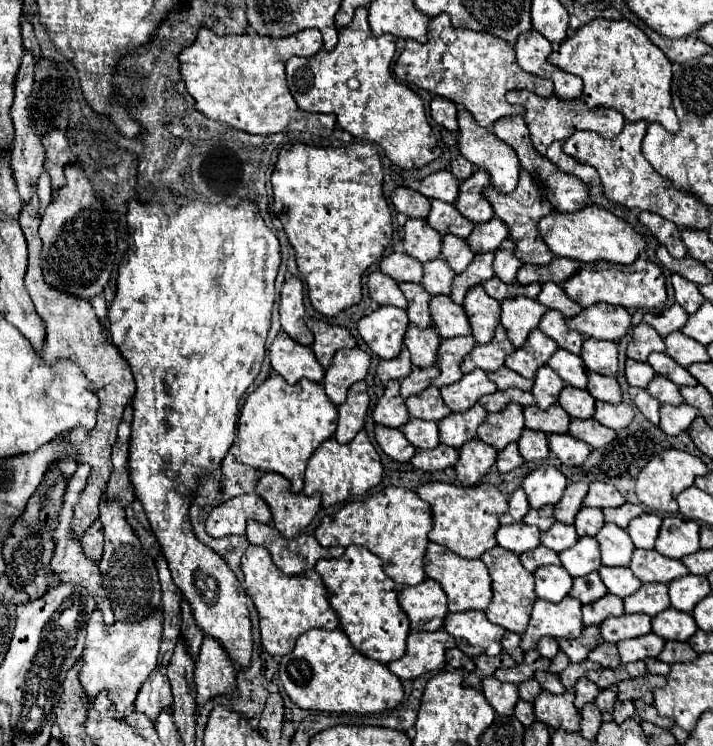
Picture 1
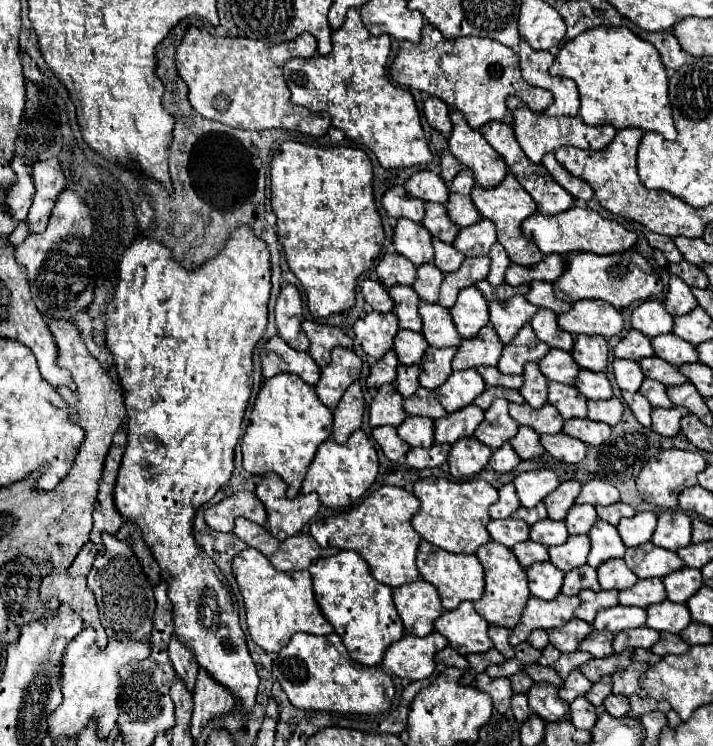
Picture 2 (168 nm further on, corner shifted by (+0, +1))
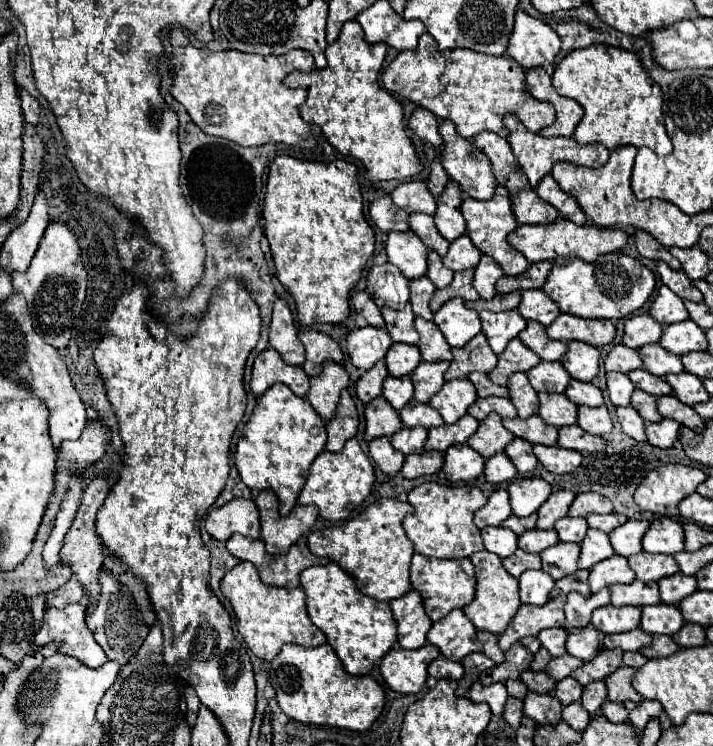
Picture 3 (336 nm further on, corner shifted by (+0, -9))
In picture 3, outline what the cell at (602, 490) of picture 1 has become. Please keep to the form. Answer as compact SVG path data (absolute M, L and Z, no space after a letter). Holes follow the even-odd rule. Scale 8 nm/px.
M596 492L578 494L568 510L570 516L588 516L588 514L610 514L612 502Z

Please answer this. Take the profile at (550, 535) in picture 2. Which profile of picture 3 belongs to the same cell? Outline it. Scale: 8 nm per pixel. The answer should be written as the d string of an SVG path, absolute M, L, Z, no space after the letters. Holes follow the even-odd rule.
M534 528L534 530L528 530L528 532L518 536L518 546L526 552L540 554L542 550L546 550L554 544L558 544L556 530L538 530L538 528Z

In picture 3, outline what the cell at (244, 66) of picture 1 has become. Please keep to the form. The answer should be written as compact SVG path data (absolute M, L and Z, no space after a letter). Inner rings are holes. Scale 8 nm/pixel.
M174 28L170 32L170 44L172 44L172 58L170 58L170 70L172 70L172 88L170 94L186 108L192 122L204 130L204 134L218 136L230 142L236 142L240 146L262 146L268 142L284 142L290 146L312 146L310 136L310 124L306 124L300 114L298 106L306 100L304 90L288 90L282 88L282 78L286 78L288 72L294 70L312 70L314 58L306 50L290 50L284 56L256 56L256 54L242 54L236 50L224 50L224 52L204 52L194 48L184 40L184 34L180 28Z

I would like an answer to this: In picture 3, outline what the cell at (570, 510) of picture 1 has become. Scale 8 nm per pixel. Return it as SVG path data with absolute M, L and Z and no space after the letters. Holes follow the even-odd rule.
M556 490L554 494L550 494L550 498L538 508L536 528L540 528L540 530L554 528L554 522L568 514L568 508L570 508L574 496L576 494L570 490Z

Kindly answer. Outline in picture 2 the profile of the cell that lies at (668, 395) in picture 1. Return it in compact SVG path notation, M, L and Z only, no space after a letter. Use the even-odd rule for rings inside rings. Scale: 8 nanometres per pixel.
M646 378L640 392L650 400L650 404L654 408L672 408L674 404L668 400L668 390L666 386L662 386L660 382L652 380L652 378Z

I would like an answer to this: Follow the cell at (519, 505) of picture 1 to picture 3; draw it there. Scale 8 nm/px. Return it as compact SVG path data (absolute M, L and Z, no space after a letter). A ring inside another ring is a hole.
M496 490L486 506L482 506L476 516L474 516L474 524L478 528L486 528L486 526L500 526L508 516L512 514L510 510L510 500L508 500L508 492L506 490Z

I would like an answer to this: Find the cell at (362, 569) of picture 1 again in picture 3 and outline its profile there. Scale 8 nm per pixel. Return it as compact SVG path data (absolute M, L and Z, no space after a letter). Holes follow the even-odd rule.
M328 564L328 566L312 566L306 568L300 574L300 586L306 592L306 610L310 620L314 622L314 626L318 626L324 634L328 644L334 648L336 656L340 658L344 670L350 676L362 676L368 674L372 670L372 666L396 644L396 620L392 616L392 610L386 602L378 602L374 598L368 598L364 594L358 592L356 588L356 580L344 572L338 564Z

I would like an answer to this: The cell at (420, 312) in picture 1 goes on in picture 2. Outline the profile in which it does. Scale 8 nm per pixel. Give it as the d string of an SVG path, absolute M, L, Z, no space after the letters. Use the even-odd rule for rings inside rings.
M398 284L398 286L392 286L388 292L390 292L390 296L396 304L396 316L400 320L400 328L420 332L422 330L422 320L420 320L420 314L418 314L420 298L414 292L414 288Z

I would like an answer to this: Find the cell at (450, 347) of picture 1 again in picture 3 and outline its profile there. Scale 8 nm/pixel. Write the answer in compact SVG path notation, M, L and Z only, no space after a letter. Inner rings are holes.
M420 362L416 370L412 372L412 382L414 382L414 398L418 402L428 402L444 384L444 372L448 370L450 362Z

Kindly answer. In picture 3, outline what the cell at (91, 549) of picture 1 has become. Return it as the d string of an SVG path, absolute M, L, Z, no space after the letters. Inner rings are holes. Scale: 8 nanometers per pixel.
M70 578L70 582L66 582L62 588L58 588L56 592L50 592L46 596L46 608L64 608L68 604L74 602L82 602L84 598L84 590L80 586L80 582L76 578Z

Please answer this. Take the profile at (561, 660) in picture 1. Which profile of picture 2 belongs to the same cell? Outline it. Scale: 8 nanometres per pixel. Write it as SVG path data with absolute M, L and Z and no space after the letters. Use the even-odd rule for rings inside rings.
M548 644L548 646L542 650L542 656L540 656L538 662L540 662L542 666L552 666L558 658L560 658L560 652L558 652L552 644Z

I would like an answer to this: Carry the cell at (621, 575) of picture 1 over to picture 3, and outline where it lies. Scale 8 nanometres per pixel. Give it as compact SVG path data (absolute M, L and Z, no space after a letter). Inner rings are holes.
M614 554L608 560L598 562L596 566L592 566L590 576L588 576L588 586L592 592L598 592L604 586L610 584L630 584L634 580L634 572L628 566L628 560L624 556Z

